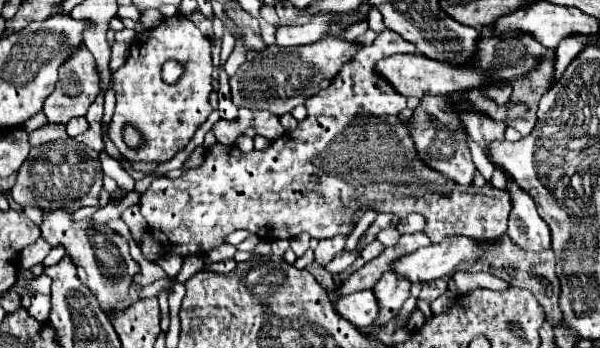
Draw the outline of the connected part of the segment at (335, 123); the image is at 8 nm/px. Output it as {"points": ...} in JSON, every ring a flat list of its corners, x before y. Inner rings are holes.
{"points":[[383,29,373,45,363,47,351,63,347,63,333,83,321,93,305,101,307,117,297,125,295,133,285,133,271,147,249,155,239,151,235,145,221,145,205,151,205,161,201,167,183,171,181,177,169,179,161,177,151,183,151,187,141,197,141,215,145,217,153,237,163,245,165,253,177,253,187,257,197,253,207,253,213,247,225,243,225,237,237,229,247,229,261,239,291,239,307,231,315,239,329,239,335,235,347,235,351,231,351,217,357,207,371,207,381,213,397,213,401,219,409,213,421,213,427,219,425,233,433,243,449,235,467,235,473,239,499,239,507,231,509,219,509,193,485,185,483,189,469,185,455,185,453,181,441,177,425,167,413,147,413,141,405,125,397,115,407,107,405,97,389,85,383,77,377,77,375,63,387,55,395,53,417,53,411,41,397,37,397,33],[311,175,319,175,321,183,311,183]]}

